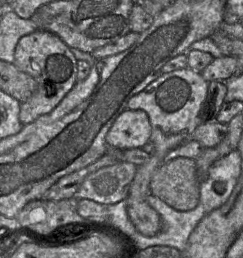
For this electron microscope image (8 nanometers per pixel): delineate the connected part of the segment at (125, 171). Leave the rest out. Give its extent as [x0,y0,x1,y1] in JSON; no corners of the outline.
[74,161,138,205]

